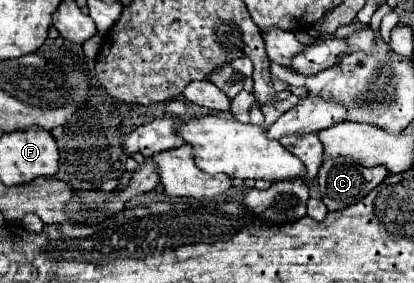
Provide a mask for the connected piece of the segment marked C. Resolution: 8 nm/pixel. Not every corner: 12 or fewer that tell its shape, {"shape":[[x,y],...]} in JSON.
{"shape":[[331,158],[317,174],[329,210],[359,202],[389,172]]}

